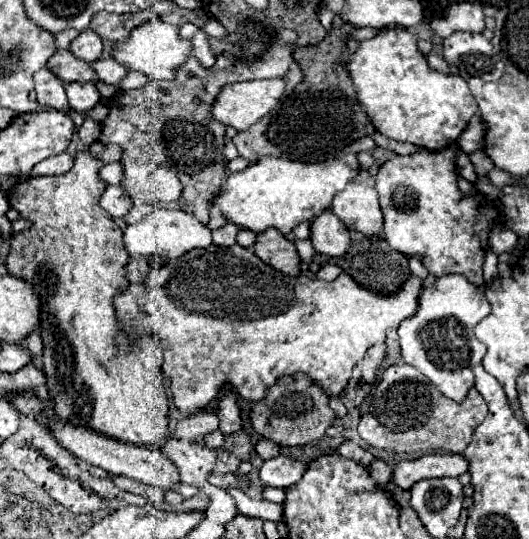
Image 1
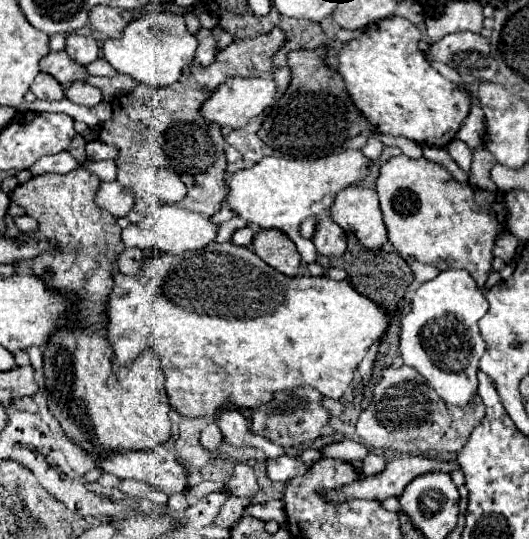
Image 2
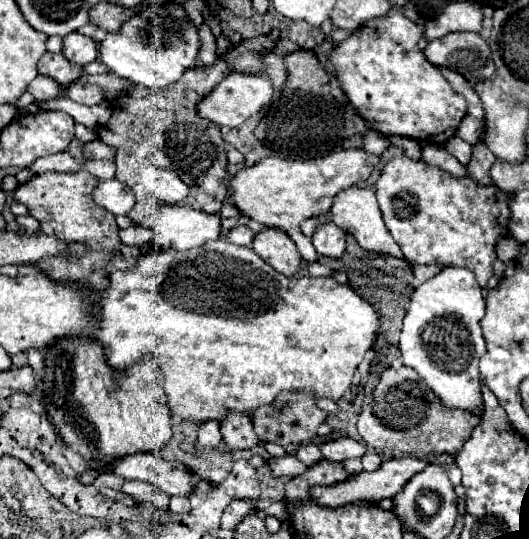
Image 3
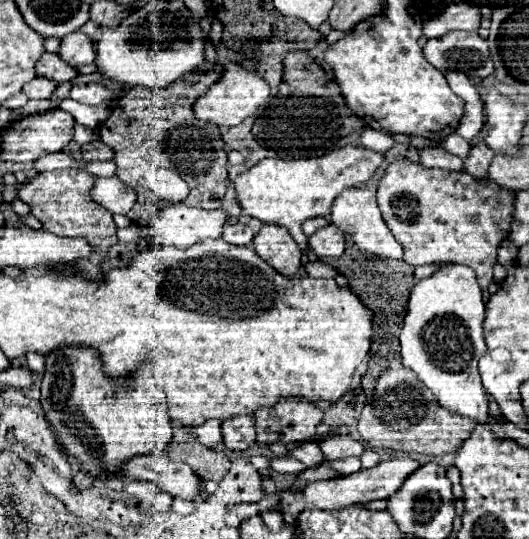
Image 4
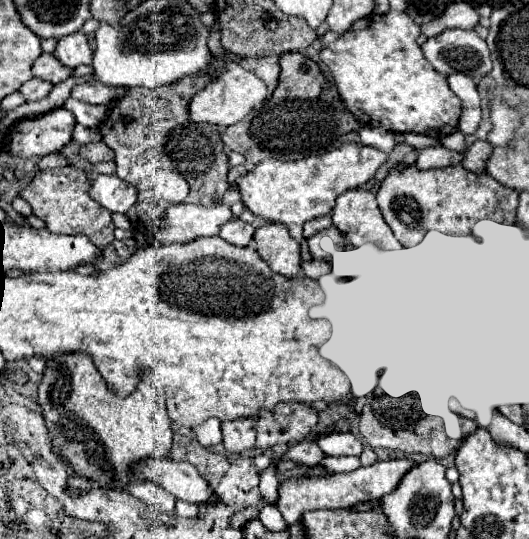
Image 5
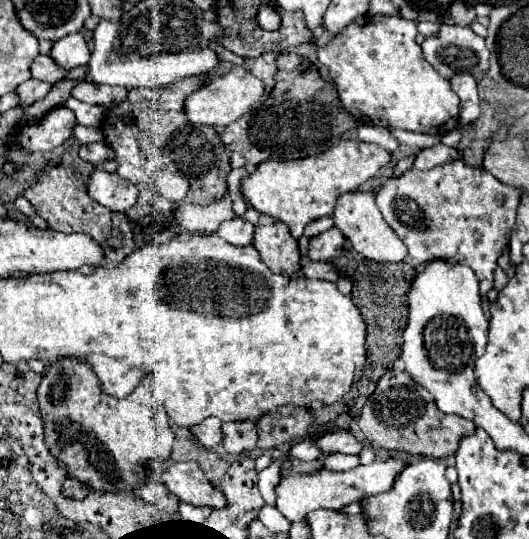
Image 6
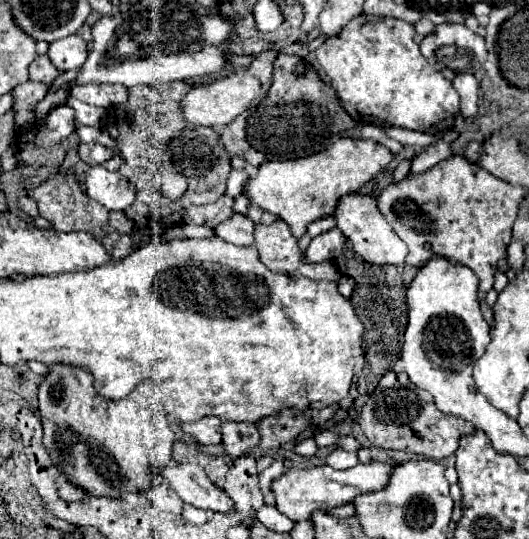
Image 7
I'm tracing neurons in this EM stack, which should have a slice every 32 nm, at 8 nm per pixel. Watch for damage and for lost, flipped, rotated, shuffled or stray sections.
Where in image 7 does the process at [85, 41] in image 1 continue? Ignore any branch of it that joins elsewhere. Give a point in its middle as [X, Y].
[71, 54]

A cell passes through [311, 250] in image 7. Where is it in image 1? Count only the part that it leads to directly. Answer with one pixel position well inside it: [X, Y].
[328, 234]

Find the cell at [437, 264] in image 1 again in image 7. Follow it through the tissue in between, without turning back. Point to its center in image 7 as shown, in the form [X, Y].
[460, 211]

